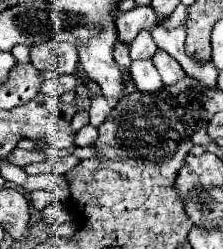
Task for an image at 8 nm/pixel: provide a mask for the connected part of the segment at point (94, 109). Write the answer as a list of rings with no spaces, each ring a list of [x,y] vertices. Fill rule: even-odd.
[[[100,93],[94,95],[92,97],[92,107],[90,107],[90,125],[98,127],[106,119],[108,113],[110,113],[110,105],[108,105],[106,97],[102,97]]]

